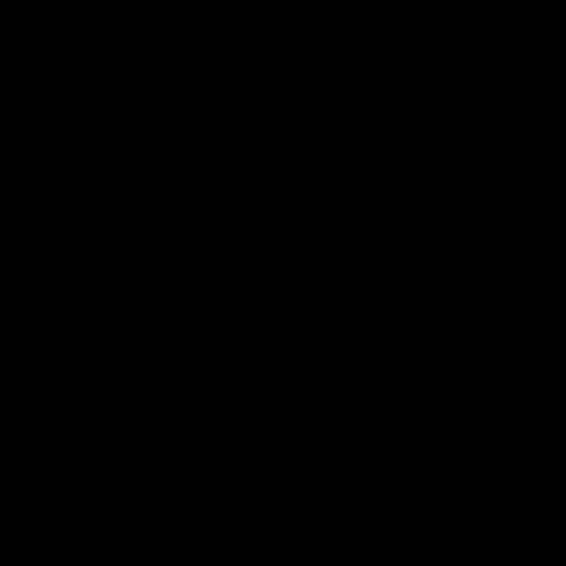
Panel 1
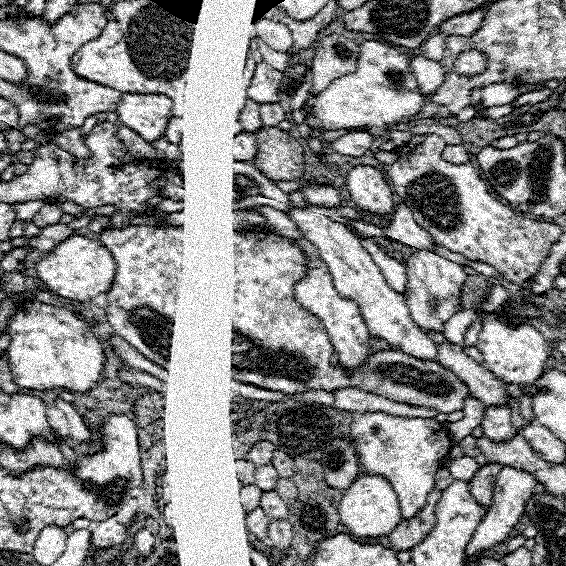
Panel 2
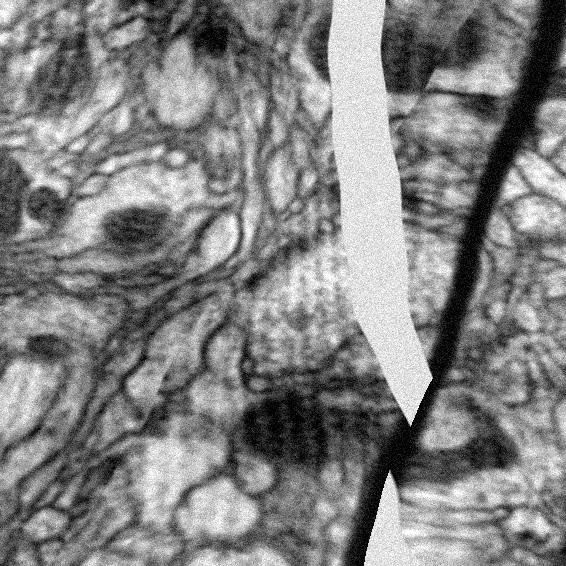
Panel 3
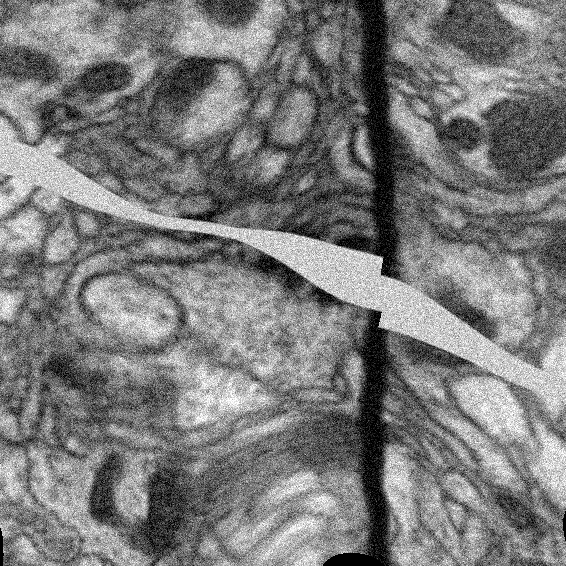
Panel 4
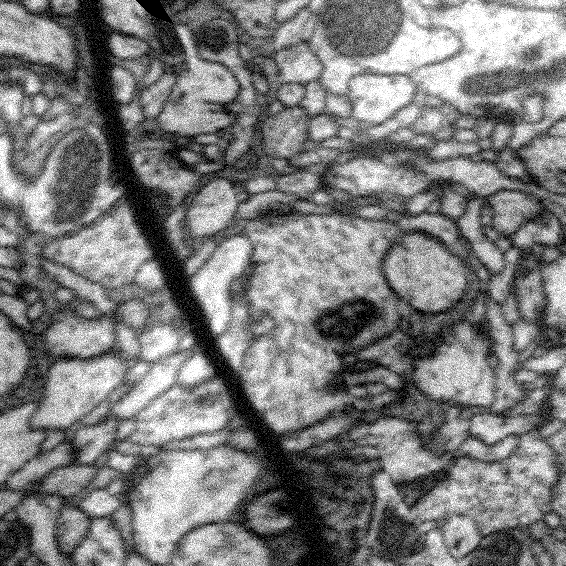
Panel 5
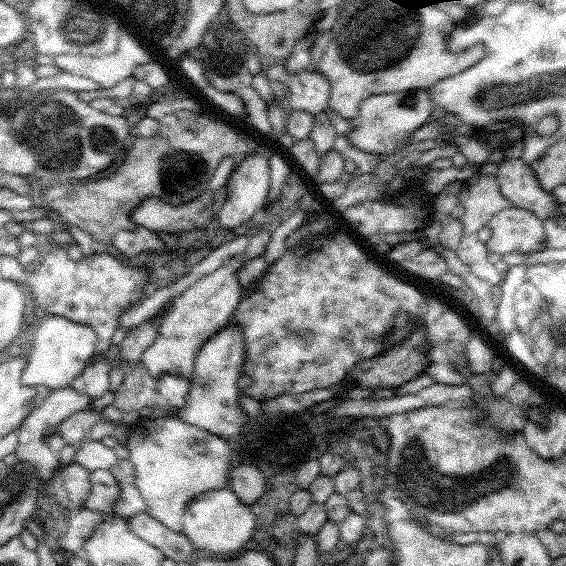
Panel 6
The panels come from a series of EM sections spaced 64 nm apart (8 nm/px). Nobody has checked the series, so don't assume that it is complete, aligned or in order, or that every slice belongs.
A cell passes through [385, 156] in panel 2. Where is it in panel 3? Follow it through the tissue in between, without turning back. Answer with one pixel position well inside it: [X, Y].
[234, 182]

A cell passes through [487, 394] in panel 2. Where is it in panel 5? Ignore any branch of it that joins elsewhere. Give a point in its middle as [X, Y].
[162, 377]

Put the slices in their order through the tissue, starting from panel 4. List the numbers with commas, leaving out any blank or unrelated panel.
4, 3, 6, 5, 2

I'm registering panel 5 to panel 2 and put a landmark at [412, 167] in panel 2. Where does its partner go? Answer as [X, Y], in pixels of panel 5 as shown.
[165, 179]

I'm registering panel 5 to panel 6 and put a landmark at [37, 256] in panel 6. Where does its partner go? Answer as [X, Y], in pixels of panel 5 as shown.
[42, 316]

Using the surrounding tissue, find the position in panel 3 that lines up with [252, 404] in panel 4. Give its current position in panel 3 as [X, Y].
[346, 371]

